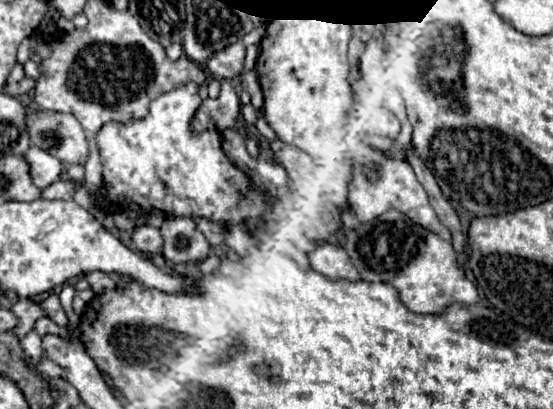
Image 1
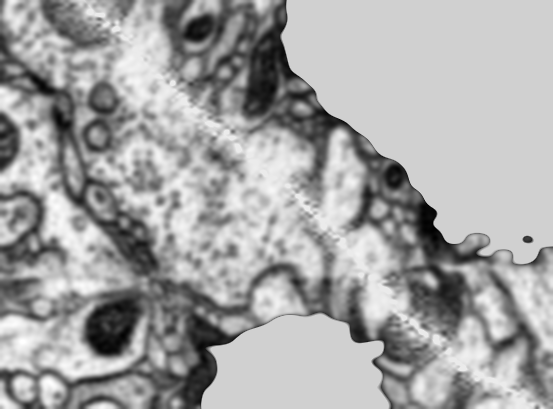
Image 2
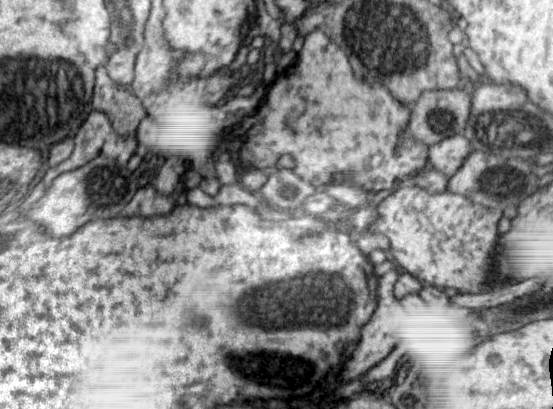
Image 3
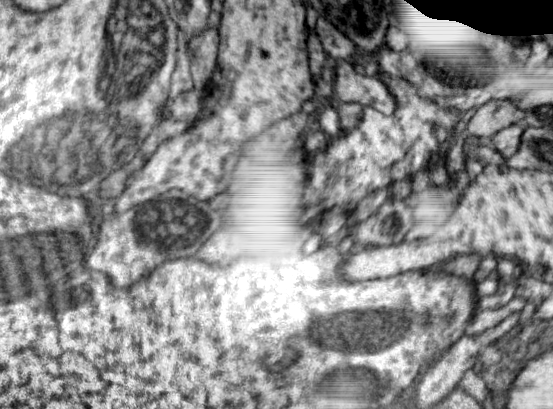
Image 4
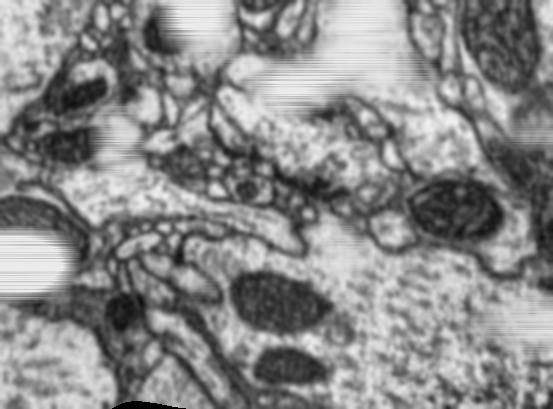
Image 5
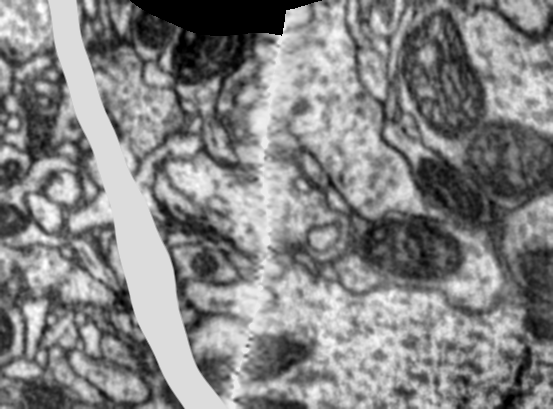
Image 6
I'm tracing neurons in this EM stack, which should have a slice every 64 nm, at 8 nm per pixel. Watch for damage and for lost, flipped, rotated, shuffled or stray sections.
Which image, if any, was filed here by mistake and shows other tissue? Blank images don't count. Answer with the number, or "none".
2

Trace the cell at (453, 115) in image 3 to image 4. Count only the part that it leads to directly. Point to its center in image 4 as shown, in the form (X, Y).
(493, 116)

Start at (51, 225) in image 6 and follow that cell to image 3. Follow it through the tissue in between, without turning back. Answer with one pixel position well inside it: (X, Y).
(449, 155)

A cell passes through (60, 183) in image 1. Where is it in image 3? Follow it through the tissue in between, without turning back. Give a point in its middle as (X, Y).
(432, 181)

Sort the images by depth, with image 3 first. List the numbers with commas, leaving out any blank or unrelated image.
3, 1, 4, 5, 6

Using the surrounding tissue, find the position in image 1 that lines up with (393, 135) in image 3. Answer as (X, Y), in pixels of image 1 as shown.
(98, 156)

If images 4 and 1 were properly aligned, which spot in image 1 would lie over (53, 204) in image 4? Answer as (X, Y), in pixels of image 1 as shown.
(512, 229)

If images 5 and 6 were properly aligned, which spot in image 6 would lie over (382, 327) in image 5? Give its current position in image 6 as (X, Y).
(346, 366)

